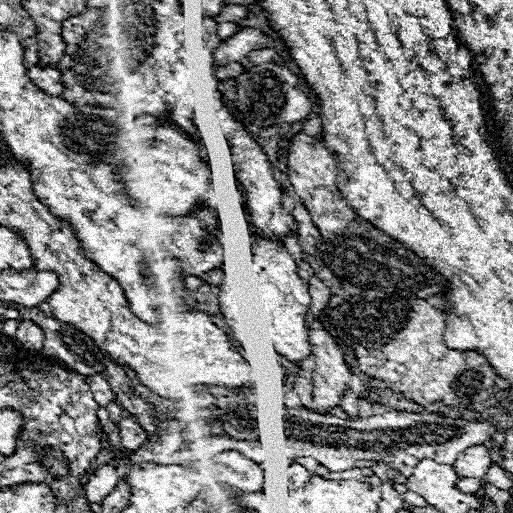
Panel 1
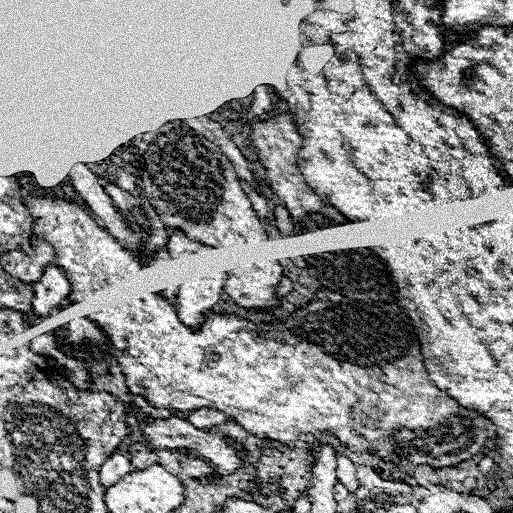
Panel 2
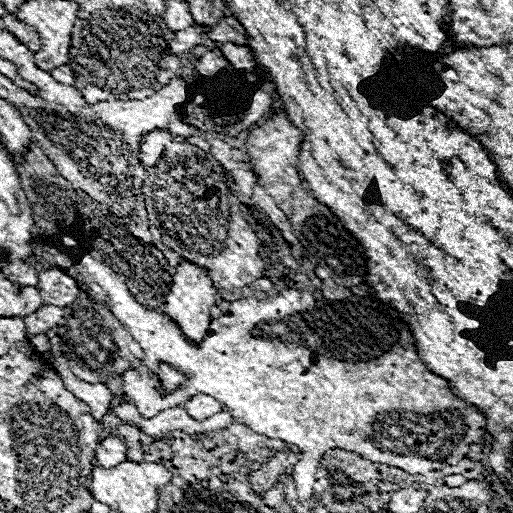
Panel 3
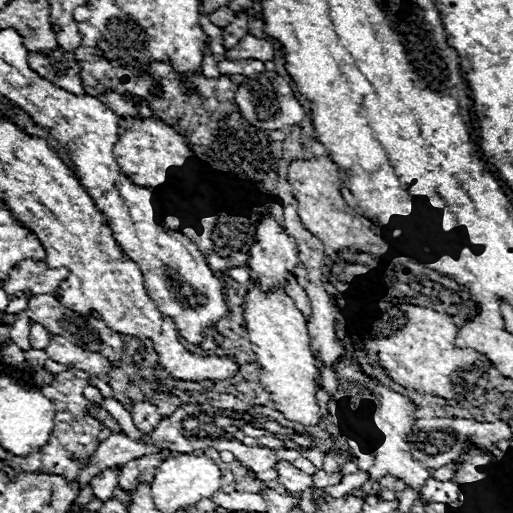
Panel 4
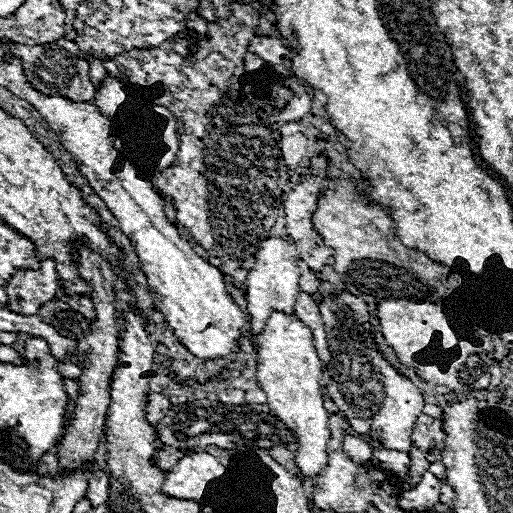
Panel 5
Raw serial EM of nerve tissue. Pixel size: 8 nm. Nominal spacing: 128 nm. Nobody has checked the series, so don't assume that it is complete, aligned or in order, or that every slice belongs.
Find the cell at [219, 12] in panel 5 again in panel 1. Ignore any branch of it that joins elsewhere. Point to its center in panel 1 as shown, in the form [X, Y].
[231, 14]

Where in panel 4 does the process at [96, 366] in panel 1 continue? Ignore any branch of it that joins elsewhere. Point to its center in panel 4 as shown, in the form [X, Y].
[45, 309]

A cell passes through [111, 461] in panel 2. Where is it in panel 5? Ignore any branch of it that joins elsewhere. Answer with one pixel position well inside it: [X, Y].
[98, 491]

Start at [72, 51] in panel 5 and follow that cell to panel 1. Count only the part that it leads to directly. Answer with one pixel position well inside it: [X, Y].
[48, 78]

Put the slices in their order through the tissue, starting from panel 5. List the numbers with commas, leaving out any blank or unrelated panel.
5, 4, 1, 2, 3

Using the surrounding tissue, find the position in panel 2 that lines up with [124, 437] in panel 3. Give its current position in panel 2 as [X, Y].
[128, 448]

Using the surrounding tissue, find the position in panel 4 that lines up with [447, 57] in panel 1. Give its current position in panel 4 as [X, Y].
[437, 66]

